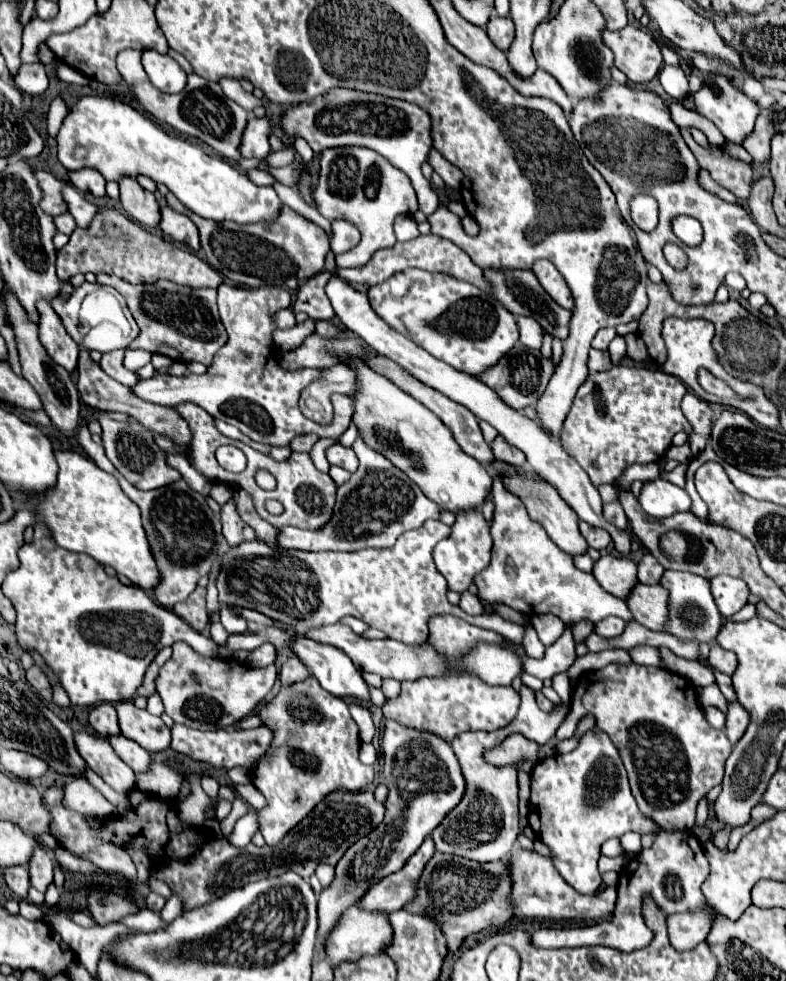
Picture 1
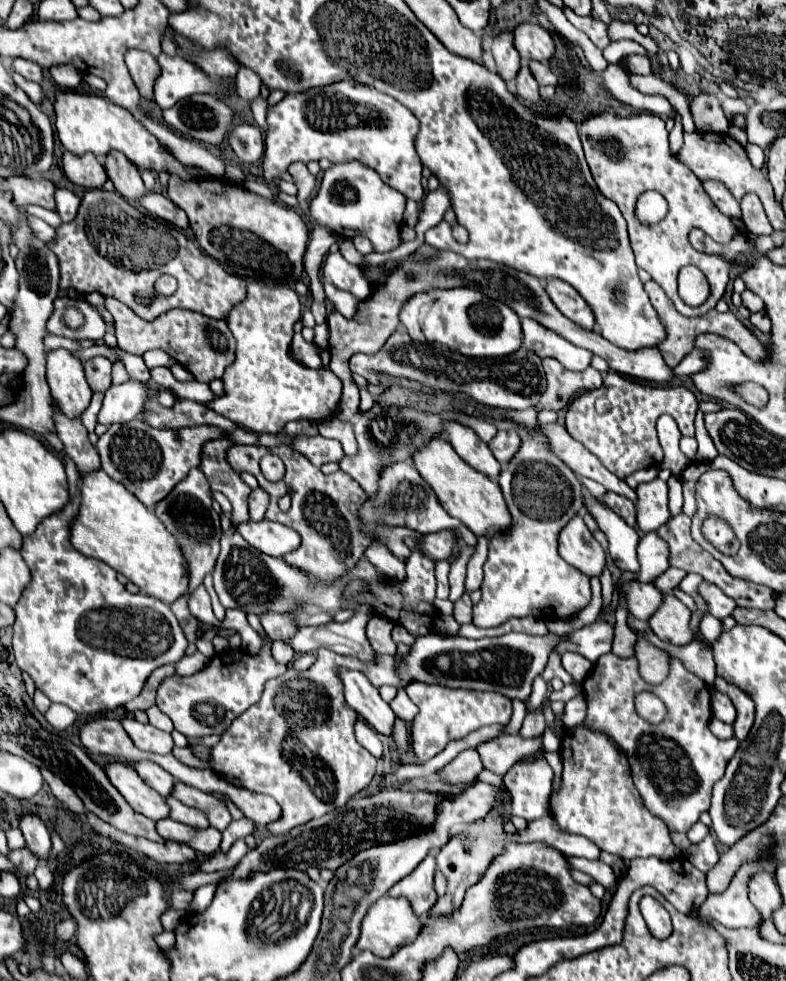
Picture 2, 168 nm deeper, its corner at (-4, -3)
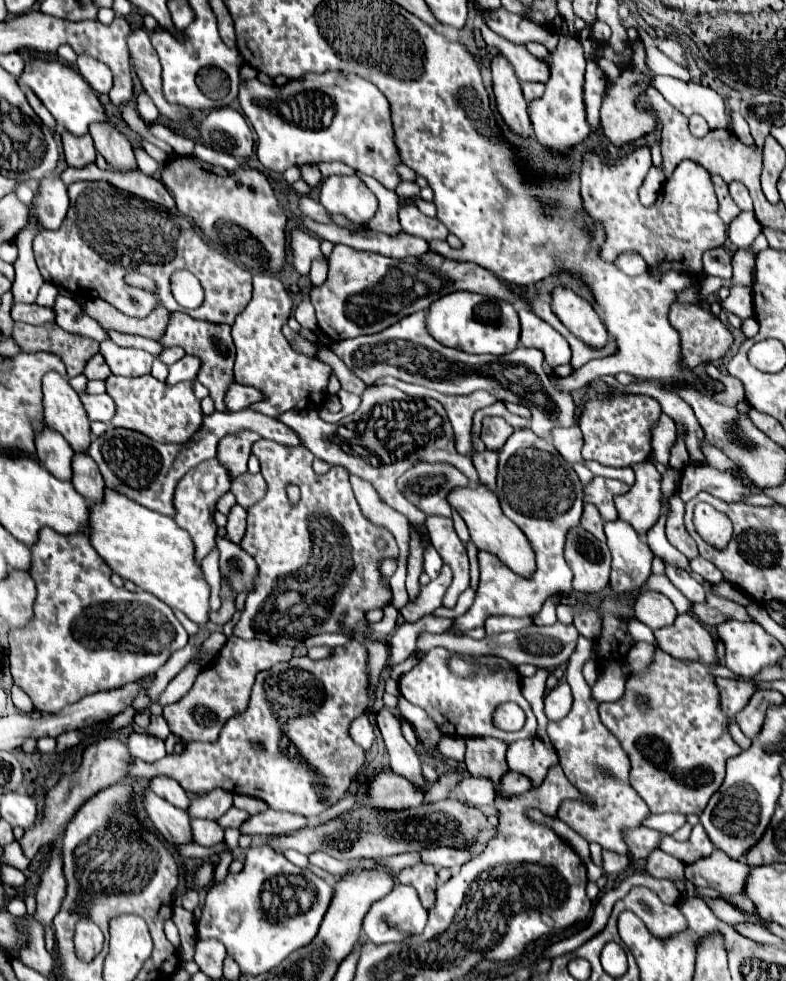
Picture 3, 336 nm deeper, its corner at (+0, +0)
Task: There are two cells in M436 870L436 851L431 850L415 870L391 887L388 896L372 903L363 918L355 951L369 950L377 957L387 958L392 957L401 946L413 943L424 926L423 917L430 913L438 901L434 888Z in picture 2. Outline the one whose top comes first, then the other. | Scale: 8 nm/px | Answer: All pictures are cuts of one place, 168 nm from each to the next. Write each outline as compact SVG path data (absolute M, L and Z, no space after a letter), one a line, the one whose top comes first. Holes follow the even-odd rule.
M431 850L415 870L391 887L388 897L406 897L417 916L426 916L438 901L434 888L436 870L436 851Z
M383 896L372 903L367 910L360 928L355 951L369 950L377 957L392 957L401 946L410 945L417 939L424 926L423 917L417 916L412 909L412 904L406 897Z

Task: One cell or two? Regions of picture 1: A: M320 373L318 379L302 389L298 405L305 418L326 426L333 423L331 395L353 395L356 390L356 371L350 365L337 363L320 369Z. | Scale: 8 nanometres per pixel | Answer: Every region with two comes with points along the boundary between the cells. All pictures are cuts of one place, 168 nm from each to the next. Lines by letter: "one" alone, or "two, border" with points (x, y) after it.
A: one

